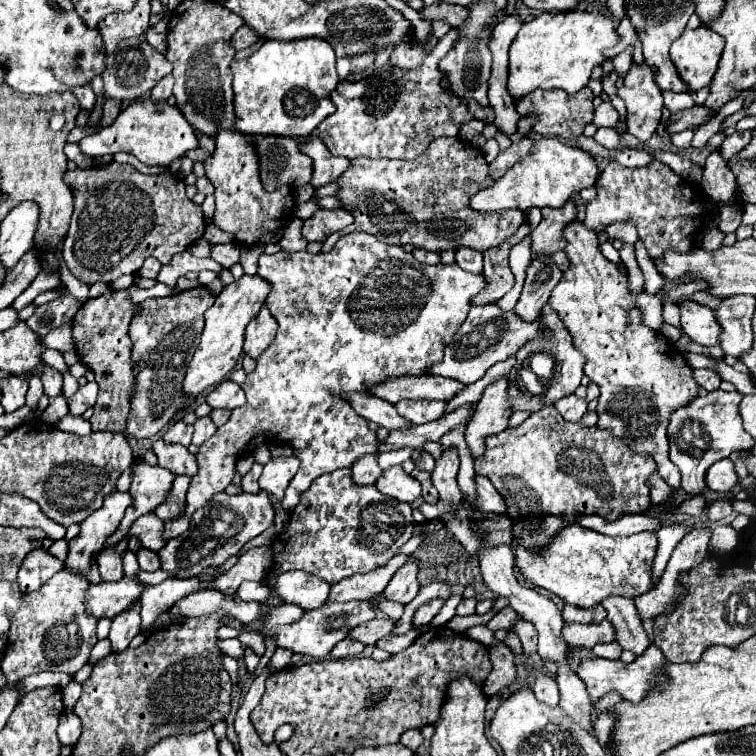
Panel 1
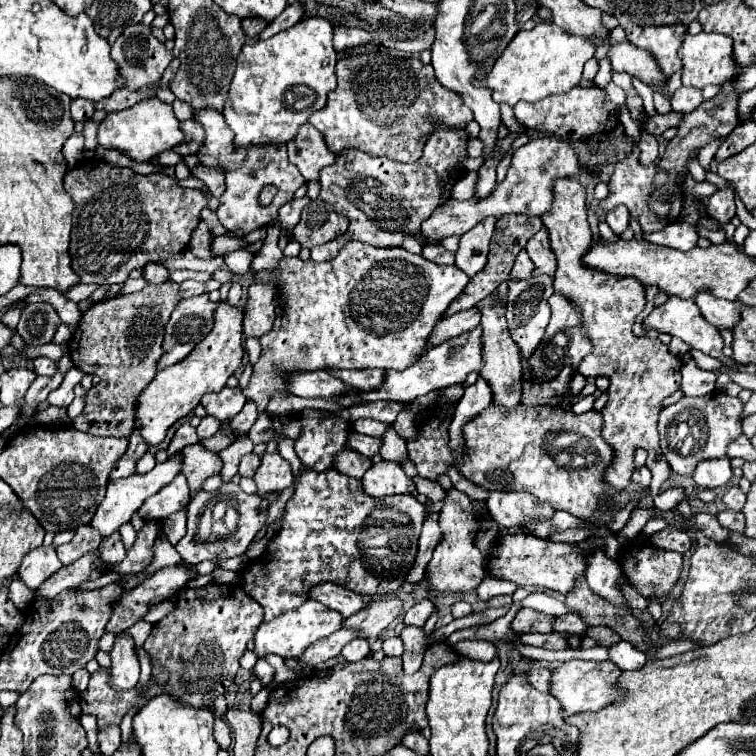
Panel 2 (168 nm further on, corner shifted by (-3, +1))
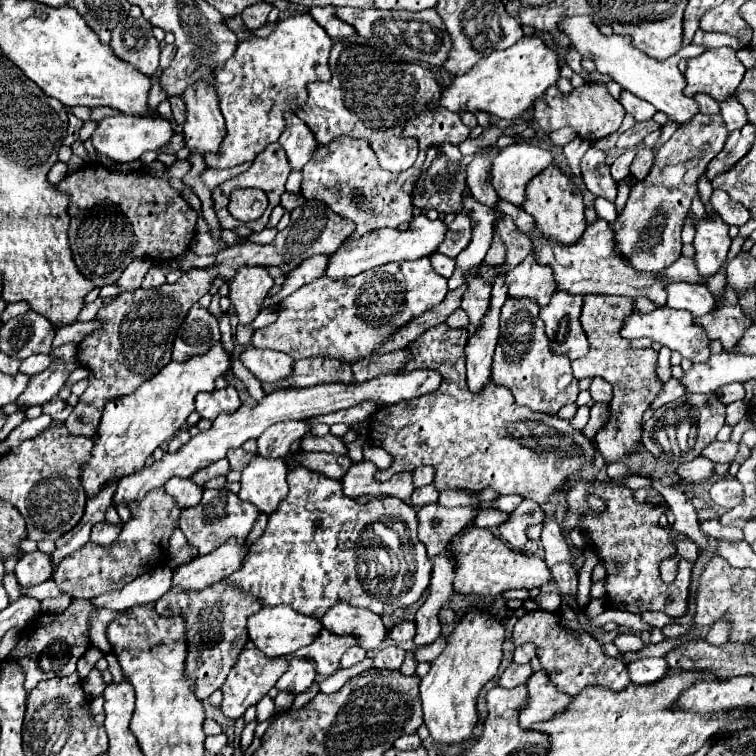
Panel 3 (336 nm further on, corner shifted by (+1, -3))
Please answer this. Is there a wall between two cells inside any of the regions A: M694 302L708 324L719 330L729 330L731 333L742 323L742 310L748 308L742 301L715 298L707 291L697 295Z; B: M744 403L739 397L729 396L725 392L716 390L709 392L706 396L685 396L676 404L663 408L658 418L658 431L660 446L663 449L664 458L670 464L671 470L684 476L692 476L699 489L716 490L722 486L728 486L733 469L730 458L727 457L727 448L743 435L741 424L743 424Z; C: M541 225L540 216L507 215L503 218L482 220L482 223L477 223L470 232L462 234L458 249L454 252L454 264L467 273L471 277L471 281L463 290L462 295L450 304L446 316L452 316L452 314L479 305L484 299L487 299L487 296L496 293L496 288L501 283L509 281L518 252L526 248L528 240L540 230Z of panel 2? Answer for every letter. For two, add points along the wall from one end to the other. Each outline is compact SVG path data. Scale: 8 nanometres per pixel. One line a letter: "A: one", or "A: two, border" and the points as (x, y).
A: one
B: two, border (726, 457), (703, 459), (694, 468), (692, 475)
C: two, border (497, 219), (489, 240), (486, 263), (471, 277)

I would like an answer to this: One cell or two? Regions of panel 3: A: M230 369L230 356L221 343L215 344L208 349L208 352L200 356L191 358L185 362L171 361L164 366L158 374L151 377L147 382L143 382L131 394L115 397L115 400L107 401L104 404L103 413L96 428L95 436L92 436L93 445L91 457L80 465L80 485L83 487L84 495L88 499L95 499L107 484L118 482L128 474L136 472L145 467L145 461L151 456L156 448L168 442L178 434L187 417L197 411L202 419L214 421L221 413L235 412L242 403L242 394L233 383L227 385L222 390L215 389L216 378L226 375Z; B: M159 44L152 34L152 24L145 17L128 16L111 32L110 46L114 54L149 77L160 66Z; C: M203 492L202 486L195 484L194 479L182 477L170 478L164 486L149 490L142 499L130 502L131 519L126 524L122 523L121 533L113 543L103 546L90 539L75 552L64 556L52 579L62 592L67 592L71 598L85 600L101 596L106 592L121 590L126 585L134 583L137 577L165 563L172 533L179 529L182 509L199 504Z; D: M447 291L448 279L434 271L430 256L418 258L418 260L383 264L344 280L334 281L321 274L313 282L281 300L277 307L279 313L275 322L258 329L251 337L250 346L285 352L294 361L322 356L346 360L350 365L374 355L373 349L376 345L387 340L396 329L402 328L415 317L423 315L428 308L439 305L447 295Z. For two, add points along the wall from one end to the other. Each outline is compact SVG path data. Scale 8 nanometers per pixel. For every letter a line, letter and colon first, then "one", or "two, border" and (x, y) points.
A: two, border (216, 389), (210, 392), (200, 392), (194, 398), (195, 409)
B: one
C: two, border (164, 486), (164, 489), (182, 508)
D: one

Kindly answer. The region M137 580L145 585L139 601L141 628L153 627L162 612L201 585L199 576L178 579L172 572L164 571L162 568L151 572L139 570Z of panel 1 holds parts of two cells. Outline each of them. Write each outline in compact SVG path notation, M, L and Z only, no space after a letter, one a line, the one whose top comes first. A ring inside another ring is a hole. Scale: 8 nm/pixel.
M162 568L157 569L157 571L151 571L151 572L146 572L139 570L137 574L137 580L141 582L143 585L158 585L160 583L163 583L166 579L168 578L173 578L175 577L172 572L167 572L162 570Z
M199 576L186 579L173 577L158 585L145 585L145 590L143 590L139 601L141 605L141 628L153 627L162 612L171 608L183 597L190 595L200 585Z

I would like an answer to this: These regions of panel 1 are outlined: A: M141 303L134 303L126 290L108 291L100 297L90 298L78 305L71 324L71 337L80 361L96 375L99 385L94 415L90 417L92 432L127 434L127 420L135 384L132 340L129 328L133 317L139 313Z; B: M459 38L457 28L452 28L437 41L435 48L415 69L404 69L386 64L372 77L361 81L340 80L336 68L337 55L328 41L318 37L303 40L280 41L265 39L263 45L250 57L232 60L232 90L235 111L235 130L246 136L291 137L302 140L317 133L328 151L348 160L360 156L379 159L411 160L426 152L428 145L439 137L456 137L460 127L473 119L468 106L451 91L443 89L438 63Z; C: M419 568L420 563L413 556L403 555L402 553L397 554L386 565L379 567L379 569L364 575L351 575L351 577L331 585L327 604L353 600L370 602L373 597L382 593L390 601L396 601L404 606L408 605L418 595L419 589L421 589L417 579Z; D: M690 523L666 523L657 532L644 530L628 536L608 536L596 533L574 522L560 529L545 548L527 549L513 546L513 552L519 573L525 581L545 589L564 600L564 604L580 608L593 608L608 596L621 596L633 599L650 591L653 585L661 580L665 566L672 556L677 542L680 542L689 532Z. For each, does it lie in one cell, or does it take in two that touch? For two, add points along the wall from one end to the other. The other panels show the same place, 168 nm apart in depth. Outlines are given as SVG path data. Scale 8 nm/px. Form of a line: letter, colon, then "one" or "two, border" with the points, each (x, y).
A: one
B: two, border (339, 79), (329, 93), (335, 111), (317, 126), (316, 132)
C: two, border (409, 556), (390, 578), (382, 592)
D: two, border (656, 532), (657, 546), (651, 562), (651, 581), (654, 584)

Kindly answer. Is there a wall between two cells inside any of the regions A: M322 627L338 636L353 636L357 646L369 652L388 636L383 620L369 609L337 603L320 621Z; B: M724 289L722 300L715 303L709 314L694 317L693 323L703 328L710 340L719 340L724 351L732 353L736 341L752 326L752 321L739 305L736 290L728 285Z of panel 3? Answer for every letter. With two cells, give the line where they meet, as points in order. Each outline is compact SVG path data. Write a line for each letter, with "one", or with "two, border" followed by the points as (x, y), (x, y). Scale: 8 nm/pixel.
A: one
B: one

